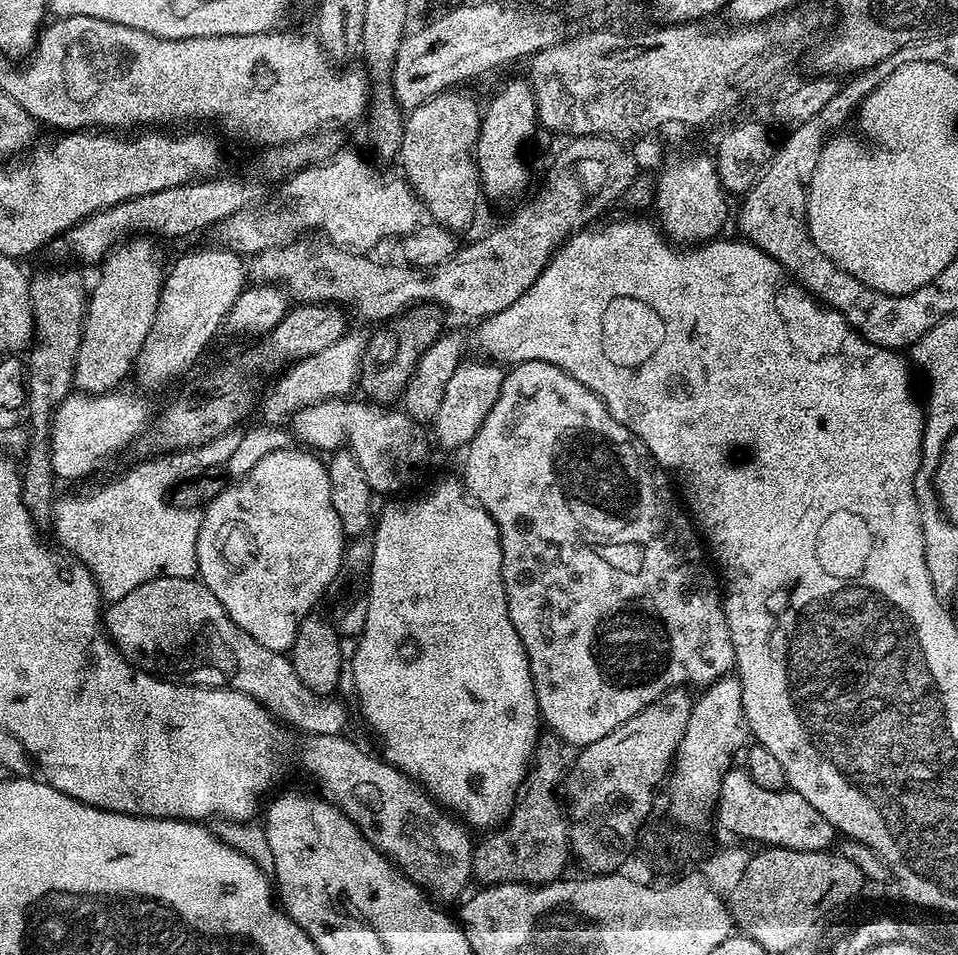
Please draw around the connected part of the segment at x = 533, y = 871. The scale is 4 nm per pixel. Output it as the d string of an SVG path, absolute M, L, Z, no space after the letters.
M551 734L541 735L528 770L528 777L516 792L516 801L507 820L470 852L470 872L484 886L498 884L552 884L565 875L564 867L570 861L568 843L568 813L560 805L558 789L572 766L574 749L571 744Z

